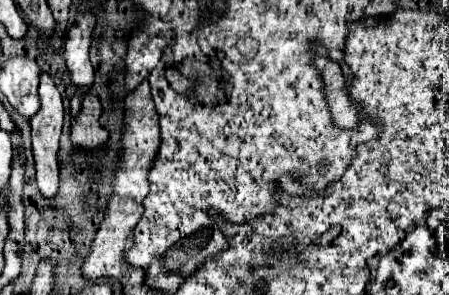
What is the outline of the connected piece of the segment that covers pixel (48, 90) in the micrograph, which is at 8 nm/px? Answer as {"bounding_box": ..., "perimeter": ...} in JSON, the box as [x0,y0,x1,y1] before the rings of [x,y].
{"bounding_box":[30,73,64,199],"perimeter":[[[42,73],[40,75],[40,111],[30,119],[32,125],[32,147],[34,147],[34,159],[36,159],[36,183],[40,193],[46,199],[52,199],[58,195],[58,185],[60,185],[60,161],[58,161],[58,141],[62,133],[62,123],[64,123],[64,107],[62,107],[62,97],[58,89],[54,87],[54,81],[50,75]]]}

